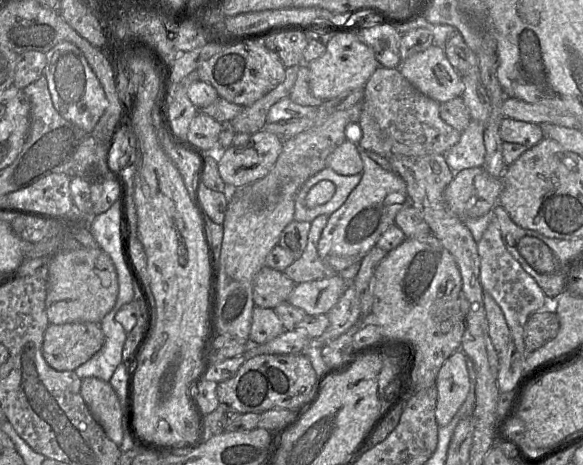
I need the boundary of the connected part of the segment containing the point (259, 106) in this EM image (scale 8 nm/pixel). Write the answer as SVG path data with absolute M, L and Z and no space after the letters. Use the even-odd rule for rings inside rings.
M300 65L286 68L285 79L273 90L244 110L230 122L236 133L253 134L263 129L269 109L278 101L288 98L297 78Z

